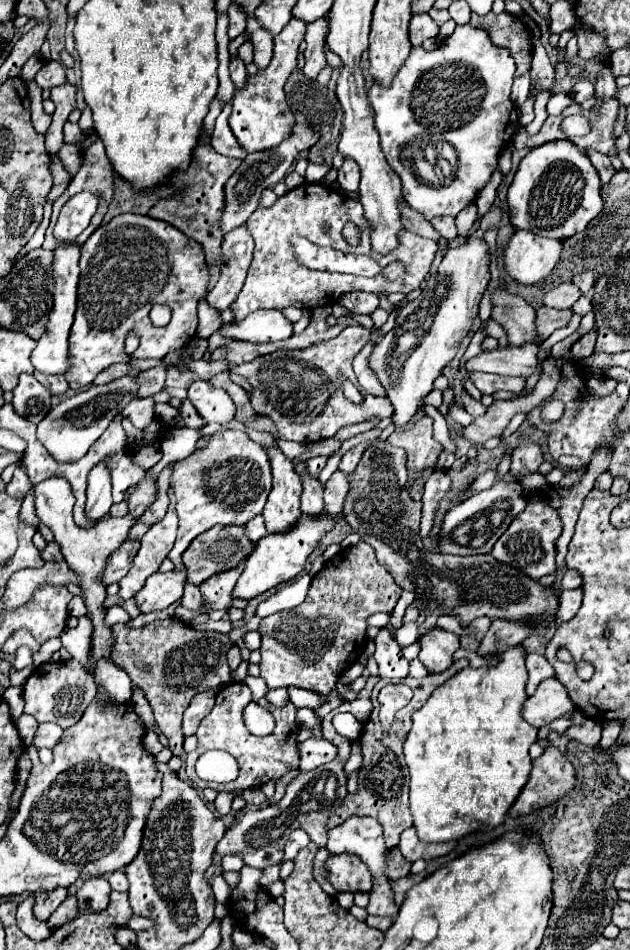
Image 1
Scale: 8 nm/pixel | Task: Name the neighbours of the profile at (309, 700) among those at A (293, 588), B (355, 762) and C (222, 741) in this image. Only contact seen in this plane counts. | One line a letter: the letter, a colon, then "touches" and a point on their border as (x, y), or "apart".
A: apart
B: apart
C: touches (293, 703)

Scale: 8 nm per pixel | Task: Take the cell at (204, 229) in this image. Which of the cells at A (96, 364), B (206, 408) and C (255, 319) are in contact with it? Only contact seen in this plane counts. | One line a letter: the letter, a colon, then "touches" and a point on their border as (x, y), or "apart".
A: touches (184, 233)
B: apart
C: apart

